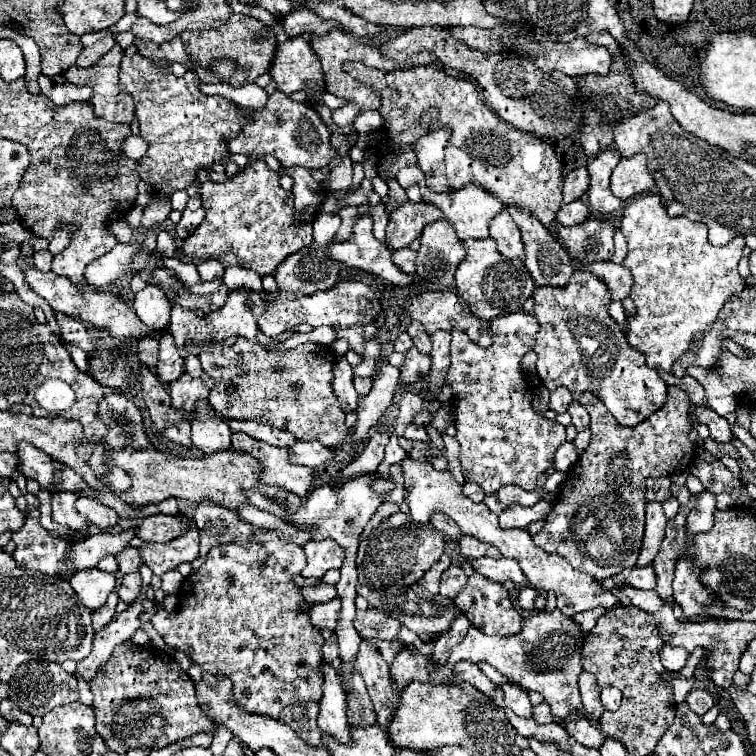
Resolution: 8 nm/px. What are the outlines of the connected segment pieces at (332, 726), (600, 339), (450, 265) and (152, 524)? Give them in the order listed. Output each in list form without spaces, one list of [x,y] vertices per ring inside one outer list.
[[[323,663],[325,669],[325,685],[323,695],[319,699],[319,717],[317,725],[323,735],[337,737],[343,745],[353,745],[351,741],[351,727],[347,721],[347,693],[343,691],[343,685],[339,683],[337,671],[331,671],[327,663]]]
[[[575,271],[567,287],[539,287],[533,293],[533,301],[535,301],[533,311],[539,321],[537,345],[533,347],[533,351],[537,353],[537,375],[541,377],[543,385],[549,391],[553,391],[555,387],[567,387],[571,393],[591,391],[605,403],[609,413],[625,427],[633,427],[641,423],[665,403],[667,385],[663,383],[663,379],[657,375],[655,369],[647,367],[645,355],[627,343],[621,327],[607,313],[611,299],[607,287],[599,277],[591,273]]]
[[[433,221],[421,233],[417,277],[437,285],[451,285],[457,265],[465,259],[465,247],[449,221]]]
[[[151,515],[145,519],[119,519],[119,523],[115,525],[115,529],[99,529],[95,525],[91,525],[91,531],[87,531],[89,535],[101,533],[101,531],[121,531],[121,529],[129,529],[135,527],[137,529],[137,537],[141,537],[143,541],[151,541],[151,543],[167,543],[175,537],[179,537],[179,533],[187,533],[193,529],[193,519],[187,515]]]

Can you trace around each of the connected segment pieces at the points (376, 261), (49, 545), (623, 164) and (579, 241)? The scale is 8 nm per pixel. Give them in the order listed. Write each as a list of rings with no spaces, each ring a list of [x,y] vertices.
[[[367,213],[367,215],[363,215],[363,217],[359,217],[359,219],[355,219],[355,225],[353,225],[353,235],[349,237],[349,239],[345,239],[345,241],[335,241],[335,239],[331,239],[331,243],[327,245],[327,253],[329,253],[329,257],[333,257],[335,261],[339,261],[339,263],[343,263],[343,265],[347,265],[347,267],[355,267],[355,269],[361,269],[361,271],[367,271],[367,273],[371,273],[371,275],[375,275],[375,277],[379,277],[383,283],[387,283],[387,285],[395,285],[395,287],[407,287],[407,285],[411,285],[413,283],[413,277],[411,275],[407,275],[407,273],[403,273],[403,271],[399,271],[399,267],[393,263],[393,259],[391,259],[391,253],[393,251],[389,251],[389,247],[385,245],[385,243],[381,243],[381,241],[377,241],[375,237],[373,237],[373,233],[371,233],[371,215]]]
[[[33,509],[33,511],[27,513],[23,527],[13,533],[13,541],[17,545],[13,557],[15,557],[19,567],[39,569],[41,573],[45,573],[49,577],[69,577],[73,573],[73,565],[67,561],[67,553],[71,549],[71,543],[67,539],[53,537],[49,531],[45,531],[41,527],[41,523],[39,523],[39,509]]]
[[[633,155],[633,157],[623,157],[619,165],[613,169],[611,175],[611,191],[619,199],[629,199],[637,193],[651,191],[655,187],[655,181],[651,173],[647,171],[647,161],[645,155]]]
[[[587,219],[581,225],[557,227],[557,235],[565,241],[565,249],[577,261],[603,261],[613,255],[615,227],[603,219]]]

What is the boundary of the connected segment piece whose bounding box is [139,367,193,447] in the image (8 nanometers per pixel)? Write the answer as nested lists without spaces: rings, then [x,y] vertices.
[[[147,367],[141,369],[139,379],[141,379],[145,405],[151,413],[153,423],[157,425],[159,433],[173,443],[179,443],[183,447],[193,447],[193,443],[189,439],[189,427],[191,427],[187,421],[189,413],[185,409],[171,407],[171,399],[167,395],[165,385]]]

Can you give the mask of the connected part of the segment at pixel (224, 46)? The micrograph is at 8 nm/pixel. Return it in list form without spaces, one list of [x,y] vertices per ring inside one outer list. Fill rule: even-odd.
[[[231,13],[229,19],[217,27],[217,29],[209,29],[209,31],[183,31],[181,33],[187,57],[189,57],[189,65],[195,69],[195,73],[199,75],[201,83],[221,83],[219,75],[215,71],[211,71],[209,67],[221,59],[231,59],[237,63],[237,71],[229,77],[227,85],[231,87],[241,87],[241,85],[249,85],[255,83],[259,75],[267,73],[275,49],[277,49],[277,39],[271,31],[267,31],[265,23],[249,17],[249,15],[241,15],[241,13]]]

